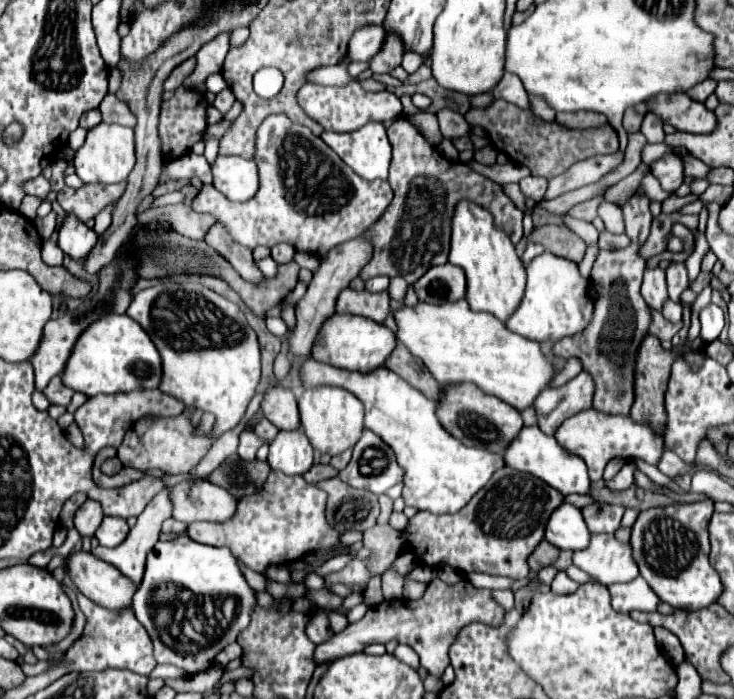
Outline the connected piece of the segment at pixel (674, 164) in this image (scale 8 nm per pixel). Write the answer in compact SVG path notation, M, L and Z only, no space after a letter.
M666 154L660 160L652 162L650 172L662 184L662 188L668 190L668 192L676 192L682 186L682 182L684 182L682 160L676 154Z

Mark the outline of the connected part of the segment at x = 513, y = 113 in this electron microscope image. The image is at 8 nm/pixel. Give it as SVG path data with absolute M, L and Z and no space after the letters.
M496 100L488 108L470 108L466 112L466 120L468 124L482 126L490 136L490 140L508 140L512 158L516 154L516 162L518 162L518 154L520 154L520 162L524 162L532 174L544 178L554 178L566 172L578 160L586 160L590 156L610 154L618 150L618 134L610 124L594 130L566 130L556 122L544 122L542 118L534 116L530 110L522 110L504 100Z

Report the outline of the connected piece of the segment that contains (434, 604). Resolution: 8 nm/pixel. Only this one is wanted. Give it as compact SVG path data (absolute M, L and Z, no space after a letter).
M434 578L428 584L426 594L418 600L418 602L410 602L410 600L402 600L396 604L390 604L392 610L386 612L384 610L384 602L378 606L368 608L366 616L354 624L348 624L344 632L334 634L328 642L322 642L316 646L314 650L314 662L316 666L346 656L346 654L354 654L354 652L362 652L366 646L370 644L386 644L388 640L396 638L400 644L408 644L416 650L416 654L420 656L420 664L436 678L442 678L444 668L450 664L448 660L448 648L452 646L454 638L458 636L458 630L462 626L468 626L472 622L482 622L482 624L502 624L502 614L504 608L500 604L496 604L490 598L490 590L484 588L476 588L472 586L468 580L462 580L454 586L444 584L442 580Z

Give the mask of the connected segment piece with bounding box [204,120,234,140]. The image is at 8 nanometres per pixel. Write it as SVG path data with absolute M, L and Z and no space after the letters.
M222 120L222 122L214 124L214 126L208 126L206 132L204 132L204 140L208 140L208 138L216 138L216 140L220 140L220 138L230 130L232 124L234 124L234 122L230 122L230 120Z

